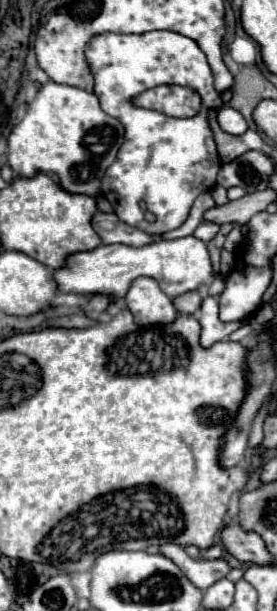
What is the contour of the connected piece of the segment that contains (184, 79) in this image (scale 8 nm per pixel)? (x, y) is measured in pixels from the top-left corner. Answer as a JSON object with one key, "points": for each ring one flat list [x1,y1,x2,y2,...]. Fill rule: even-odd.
{"points":[[150,31,142,35,104,33,90,41,86,59,94,73,94,93,98,95,104,113,120,119,126,127,124,147,120,147,116,163,102,179,102,195,112,203,116,215,124,223,138,227,148,235,160,235,180,227,186,221,194,199,216,187,216,175,220,171,220,157,208,113,212,109,222,109,226,103,214,89,206,53,194,39,176,31],[162,84,196,89,202,97,198,115,192,119,176,119,132,105,136,91]]}

